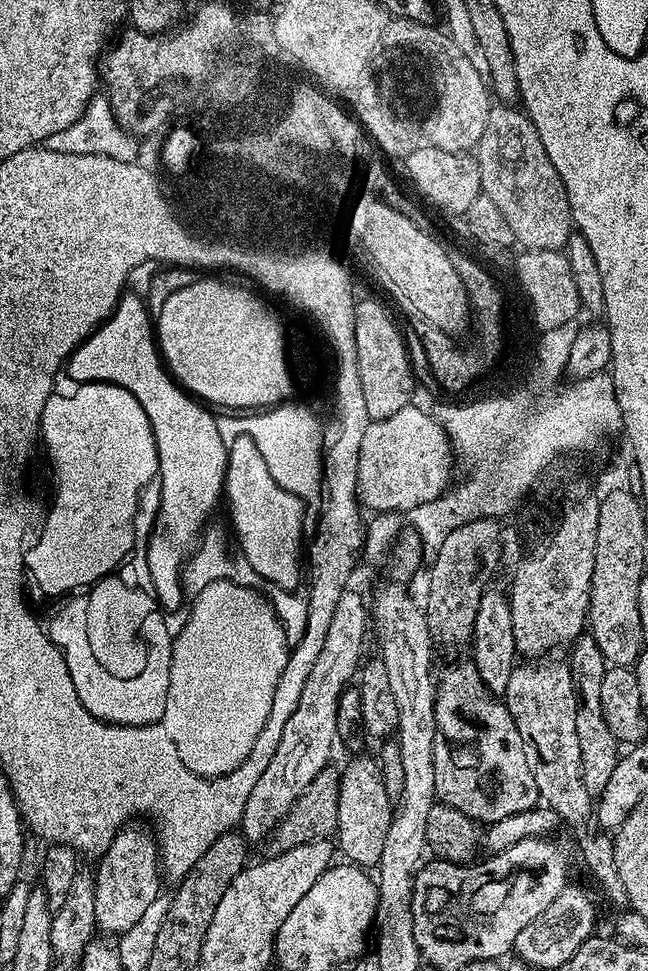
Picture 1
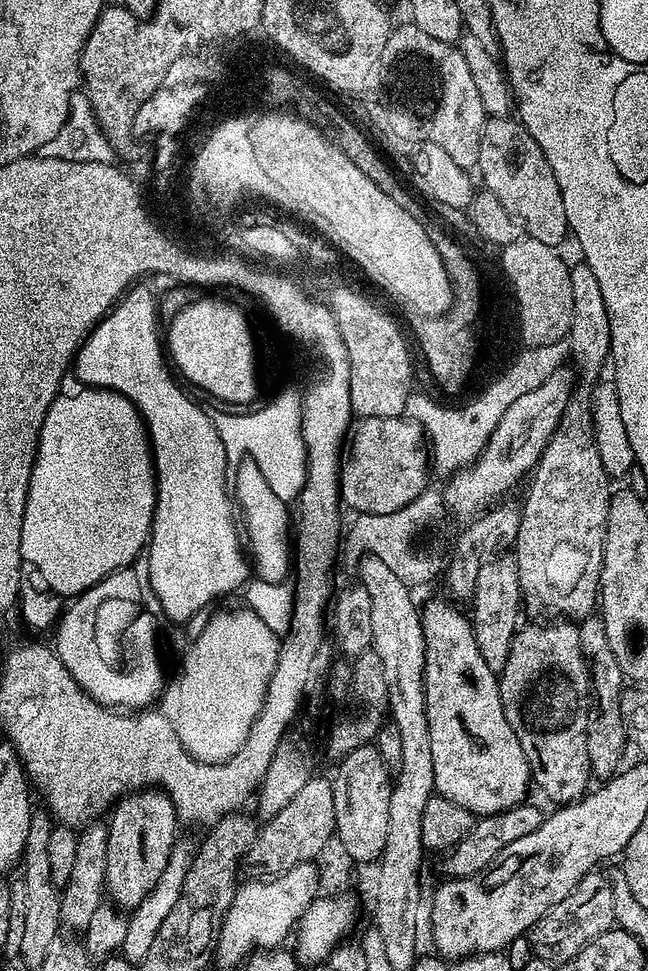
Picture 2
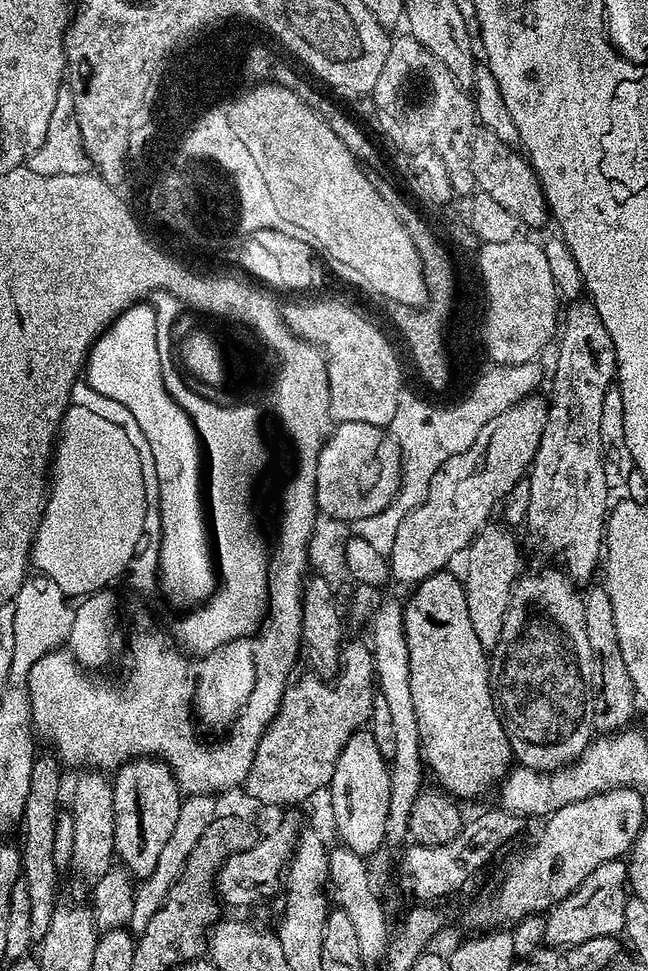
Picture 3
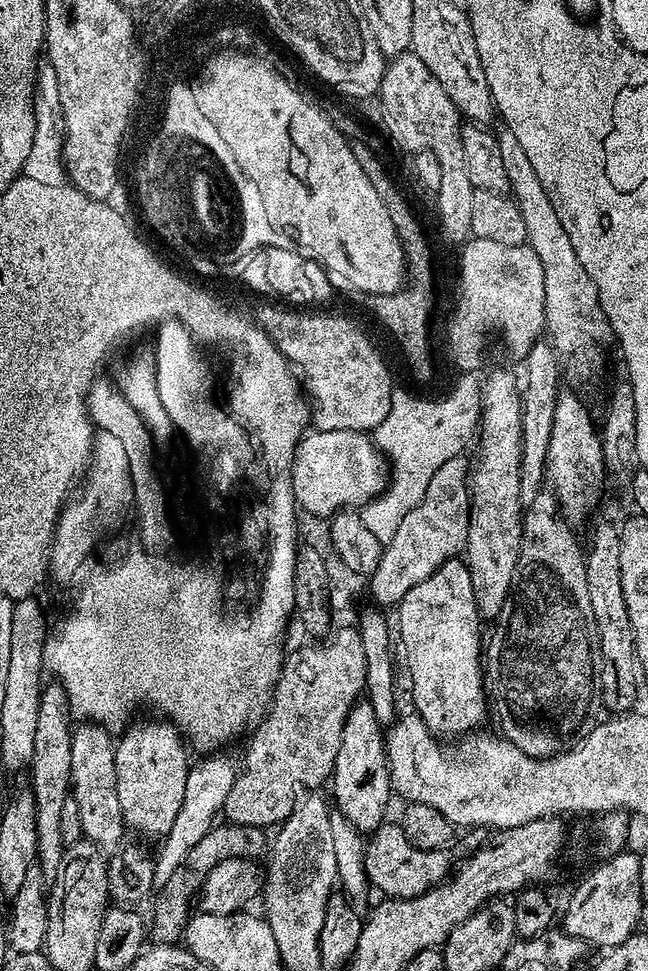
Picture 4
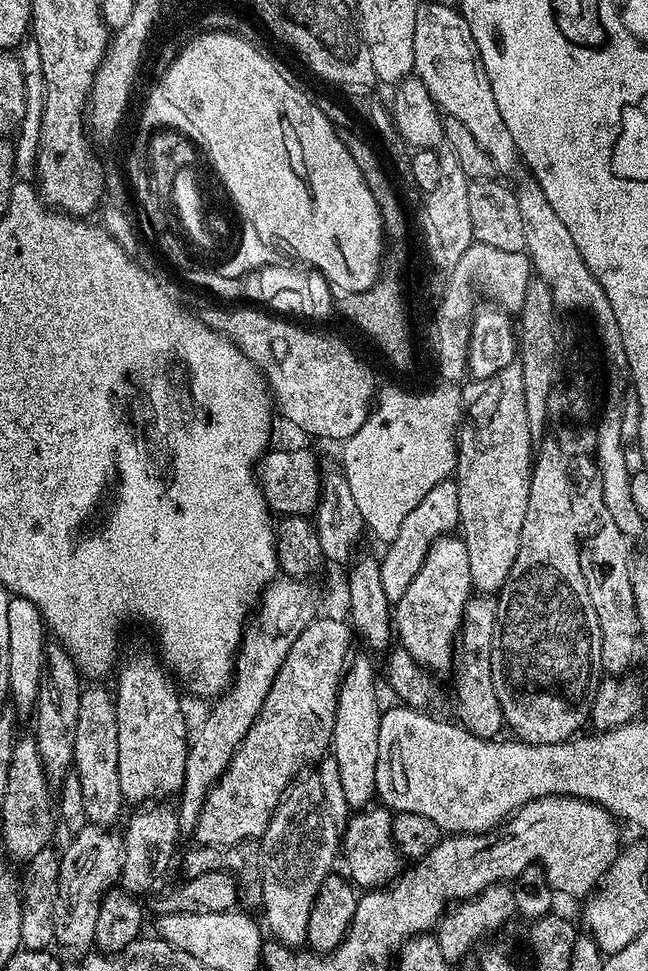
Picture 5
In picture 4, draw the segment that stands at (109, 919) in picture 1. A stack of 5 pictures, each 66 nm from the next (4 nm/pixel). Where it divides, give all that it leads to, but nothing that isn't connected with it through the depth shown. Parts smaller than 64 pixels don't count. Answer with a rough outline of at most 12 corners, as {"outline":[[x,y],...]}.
{"outline":[[160,718],[115,741],[129,829],[162,838],[186,794],[190,759]]}

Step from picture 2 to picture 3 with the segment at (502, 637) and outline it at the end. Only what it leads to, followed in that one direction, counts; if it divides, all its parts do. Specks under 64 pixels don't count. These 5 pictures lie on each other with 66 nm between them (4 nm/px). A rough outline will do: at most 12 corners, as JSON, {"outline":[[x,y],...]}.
{"outline":[[485,526],[462,576],[485,650],[502,638],[522,571],[507,527]]}

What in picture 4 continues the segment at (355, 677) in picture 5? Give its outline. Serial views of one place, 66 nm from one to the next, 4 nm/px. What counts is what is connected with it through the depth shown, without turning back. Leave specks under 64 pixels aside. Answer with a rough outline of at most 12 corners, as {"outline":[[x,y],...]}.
{"outline":[[352,707],[330,777],[335,809],[361,834],[385,823],[386,732]]}

